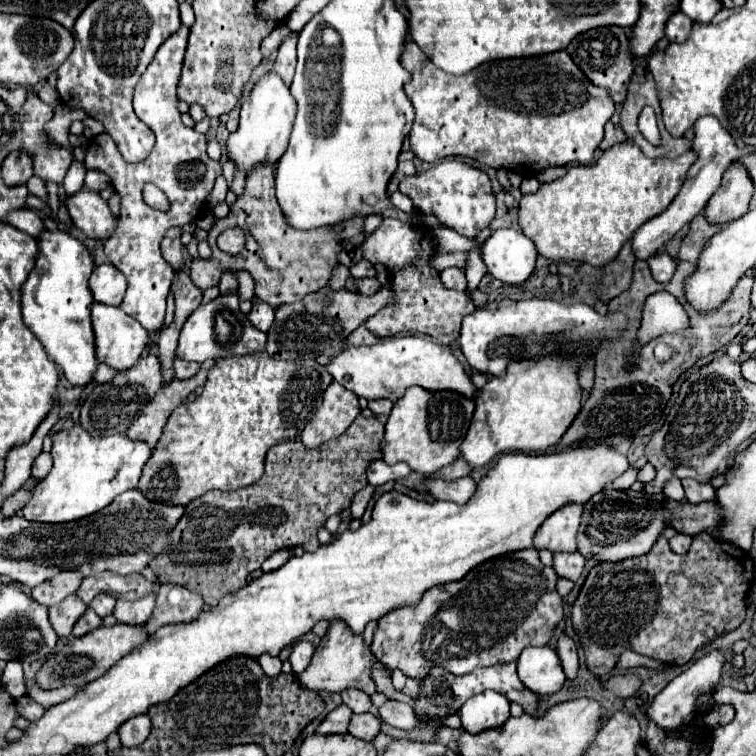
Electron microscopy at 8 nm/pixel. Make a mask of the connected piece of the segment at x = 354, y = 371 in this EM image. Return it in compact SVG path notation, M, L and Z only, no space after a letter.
M389 336L373 346L347 346L345 350L337 352L325 368L331 372L335 382L367 400L389 398L395 402L411 386L421 386L433 392L453 388L455 392L465 392L469 398L473 398L477 392L471 378L465 374L463 366L449 352L449 348L427 340L425 336Z

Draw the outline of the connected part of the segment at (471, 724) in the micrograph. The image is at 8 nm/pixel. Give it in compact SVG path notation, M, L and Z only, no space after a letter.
M485 690L461 706L459 718L469 734L501 726L509 718L509 700L493 690Z

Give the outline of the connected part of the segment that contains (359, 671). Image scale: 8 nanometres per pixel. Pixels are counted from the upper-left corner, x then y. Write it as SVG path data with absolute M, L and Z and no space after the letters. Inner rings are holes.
M331 620L327 636L321 638L321 644L315 650L309 668L297 678L301 680L301 684L305 684L305 688L313 688L315 692L319 690L343 692L345 688L359 688L367 694L375 694L377 686L371 676L371 670L375 664L377 664L377 658L371 654L371 644L365 644L361 634L355 636L343 620Z

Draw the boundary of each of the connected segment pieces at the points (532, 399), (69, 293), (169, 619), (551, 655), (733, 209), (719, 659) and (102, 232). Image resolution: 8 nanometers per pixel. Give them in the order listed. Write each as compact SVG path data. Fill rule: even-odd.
M527 360L521 364L509 364L507 374L501 378L491 378L483 390L475 396L475 414L469 426L469 432L459 446L459 458L463 458L471 470L479 470L491 460L497 460L505 452L523 452L523 454L541 454L549 446L555 446L573 418L581 408L581 388L577 384L577 368L561 364L561 360Z
M45 230L39 236L39 256L35 268L21 288L23 322L73 386L89 384L99 364L91 326L93 294L87 284L91 270L93 258L81 240L61 230Z
M161 584L157 590L155 610L147 620L149 634L167 624L191 622L203 612L203 608L205 602L197 592L189 592L177 584Z
M549 646L525 648L517 660L517 672L521 682L539 696L559 692L565 682L559 656Z
M733 162L723 176L719 190L709 198L705 216L713 224L725 224L741 218L749 210L753 196L753 180L741 162Z
M711 650L705 656L701 656L691 668L687 668L683 674L679 674L677 678L673 678L655 698L653 704L649 708L649 718L653 718L657 724L661 724L663 728L679 728L681 724L689 724L691 716L695 714L695 702L699 696L703 694L711 694L715 692L719 680L721 680L721 668L725 664L725 654L721 650Z
M81 188L67 200L67 210L87 238L107 242L117 232L119 218L113 216L109 204L97 192Z

